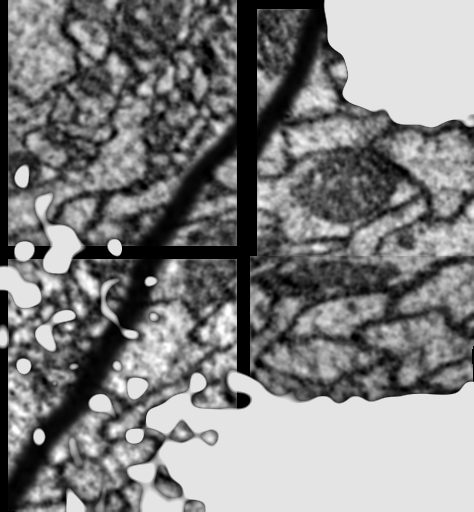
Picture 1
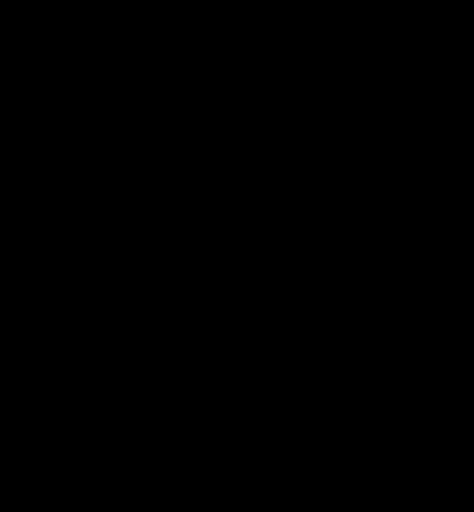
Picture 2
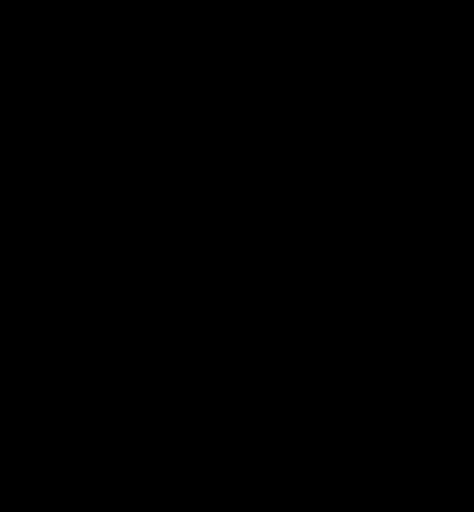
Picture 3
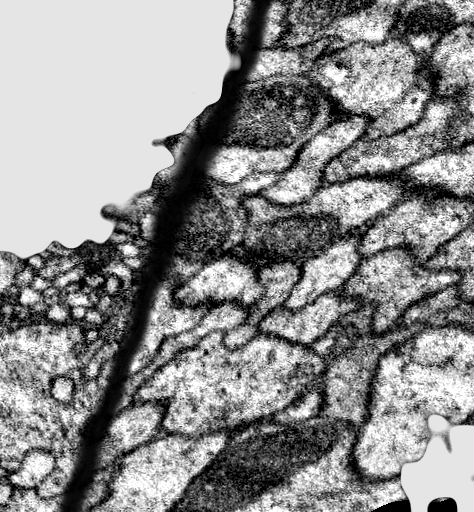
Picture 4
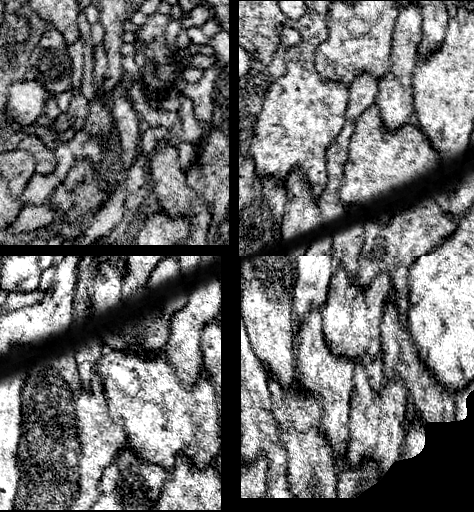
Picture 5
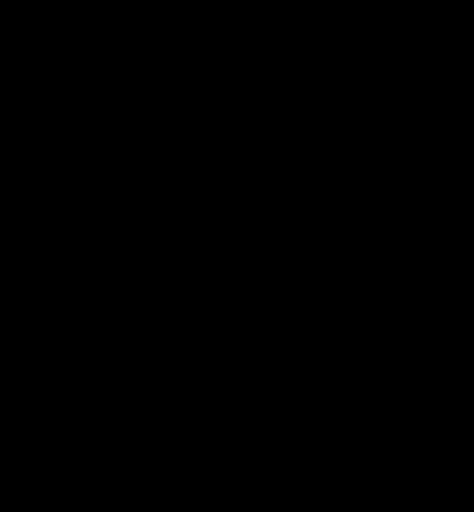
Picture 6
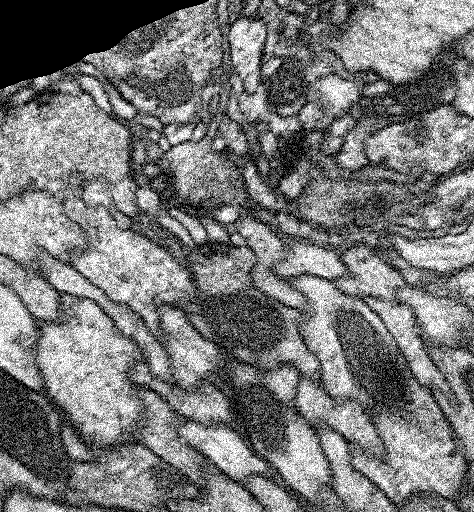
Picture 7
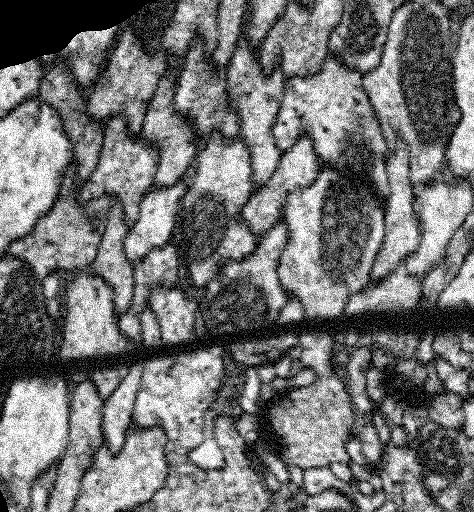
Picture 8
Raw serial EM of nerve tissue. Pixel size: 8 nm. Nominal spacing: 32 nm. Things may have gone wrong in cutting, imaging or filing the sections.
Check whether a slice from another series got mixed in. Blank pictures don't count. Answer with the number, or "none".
none

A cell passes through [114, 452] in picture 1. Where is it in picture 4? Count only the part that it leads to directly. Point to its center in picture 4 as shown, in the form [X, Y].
[135, 427]

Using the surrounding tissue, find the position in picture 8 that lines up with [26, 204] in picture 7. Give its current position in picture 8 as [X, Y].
[137, 489]

